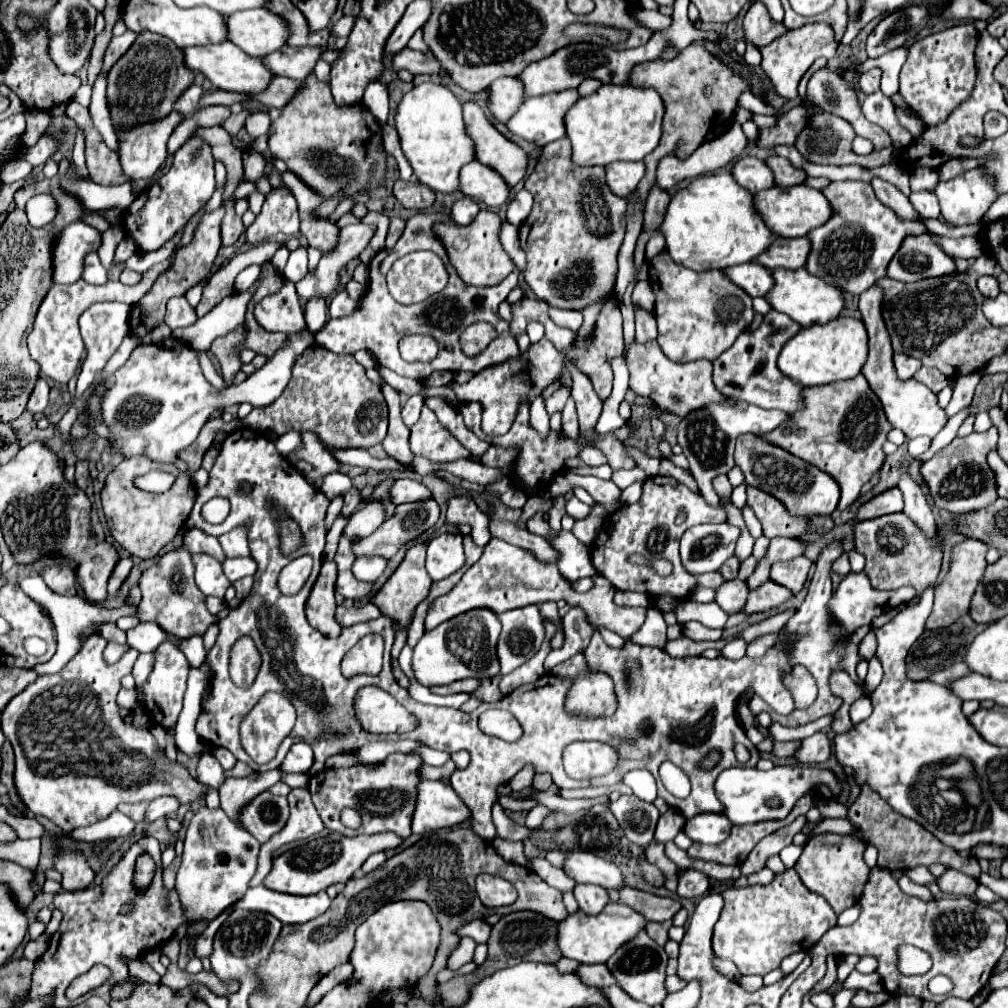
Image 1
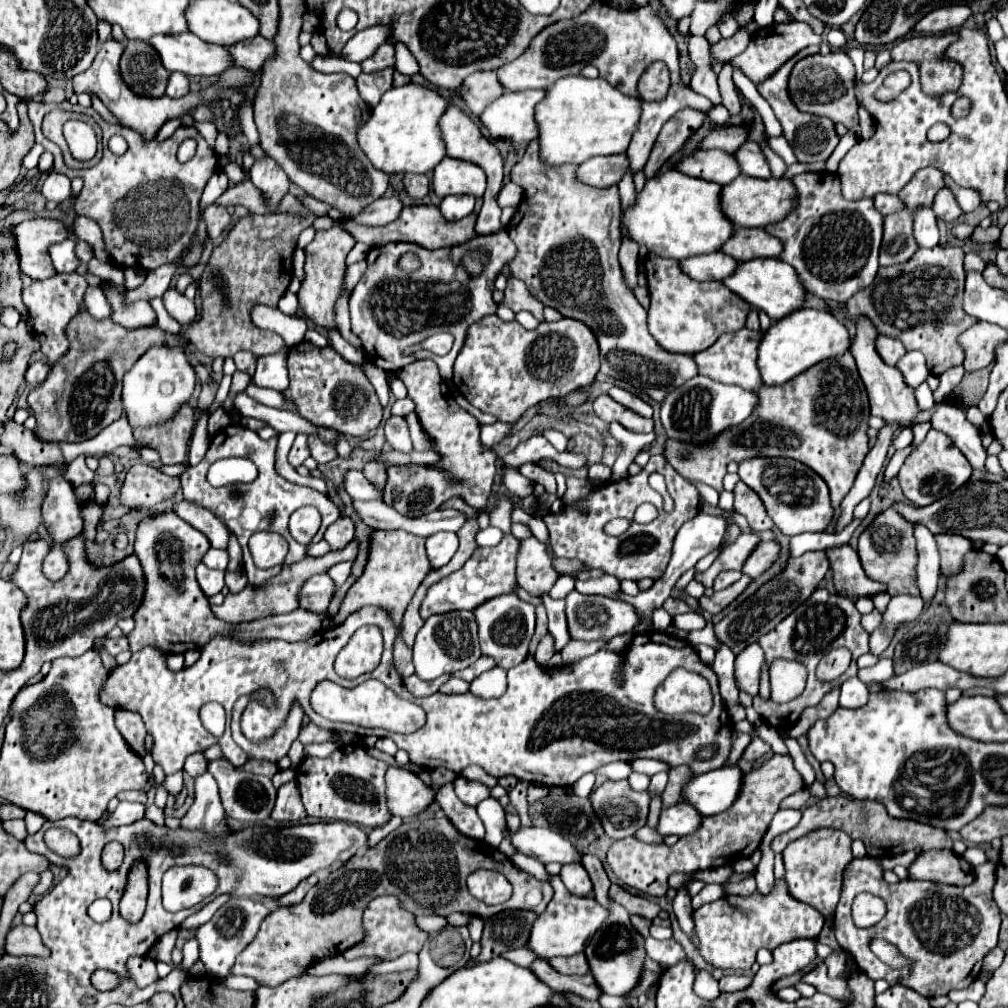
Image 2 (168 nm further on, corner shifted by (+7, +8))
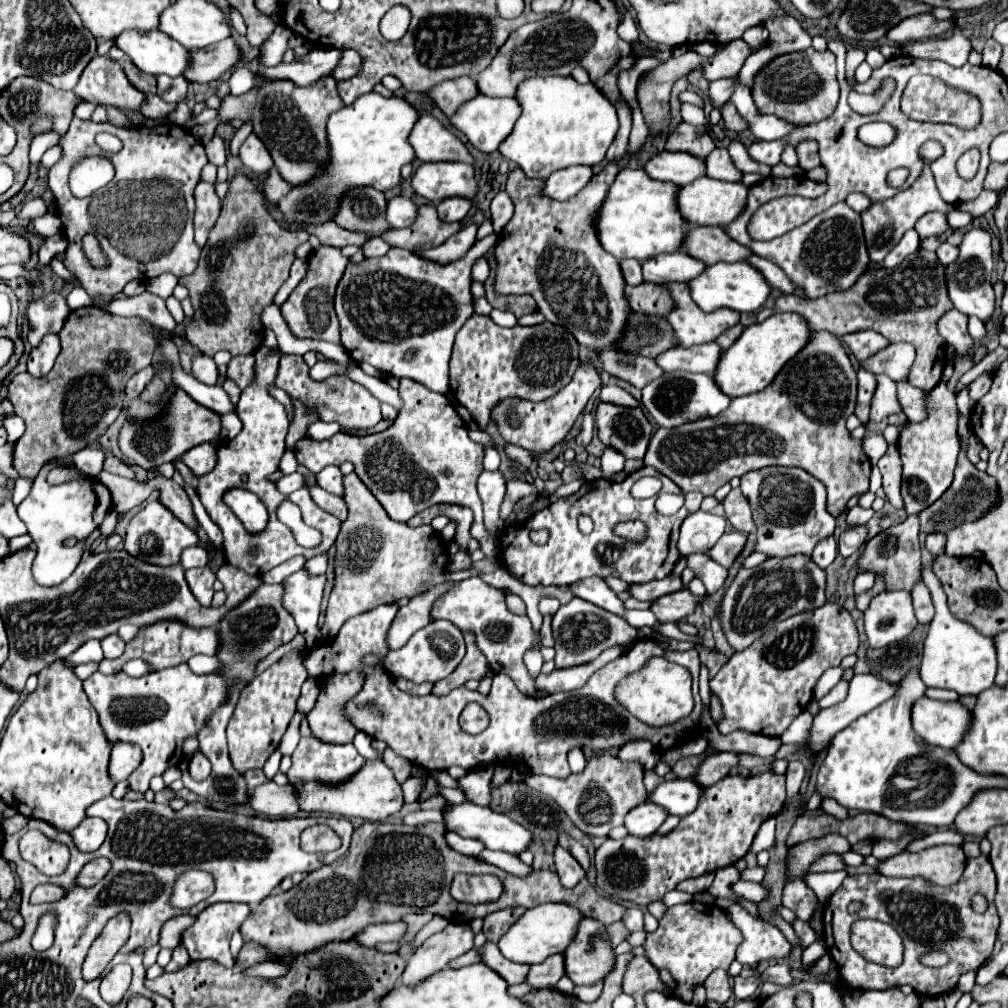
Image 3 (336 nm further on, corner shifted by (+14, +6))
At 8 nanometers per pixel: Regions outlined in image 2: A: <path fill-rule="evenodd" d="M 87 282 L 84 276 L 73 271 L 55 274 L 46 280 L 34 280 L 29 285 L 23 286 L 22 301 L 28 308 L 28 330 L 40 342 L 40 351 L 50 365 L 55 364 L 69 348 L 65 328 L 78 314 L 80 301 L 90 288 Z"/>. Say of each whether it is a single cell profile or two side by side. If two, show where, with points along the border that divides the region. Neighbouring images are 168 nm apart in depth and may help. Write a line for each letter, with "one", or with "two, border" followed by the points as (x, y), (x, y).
A: one

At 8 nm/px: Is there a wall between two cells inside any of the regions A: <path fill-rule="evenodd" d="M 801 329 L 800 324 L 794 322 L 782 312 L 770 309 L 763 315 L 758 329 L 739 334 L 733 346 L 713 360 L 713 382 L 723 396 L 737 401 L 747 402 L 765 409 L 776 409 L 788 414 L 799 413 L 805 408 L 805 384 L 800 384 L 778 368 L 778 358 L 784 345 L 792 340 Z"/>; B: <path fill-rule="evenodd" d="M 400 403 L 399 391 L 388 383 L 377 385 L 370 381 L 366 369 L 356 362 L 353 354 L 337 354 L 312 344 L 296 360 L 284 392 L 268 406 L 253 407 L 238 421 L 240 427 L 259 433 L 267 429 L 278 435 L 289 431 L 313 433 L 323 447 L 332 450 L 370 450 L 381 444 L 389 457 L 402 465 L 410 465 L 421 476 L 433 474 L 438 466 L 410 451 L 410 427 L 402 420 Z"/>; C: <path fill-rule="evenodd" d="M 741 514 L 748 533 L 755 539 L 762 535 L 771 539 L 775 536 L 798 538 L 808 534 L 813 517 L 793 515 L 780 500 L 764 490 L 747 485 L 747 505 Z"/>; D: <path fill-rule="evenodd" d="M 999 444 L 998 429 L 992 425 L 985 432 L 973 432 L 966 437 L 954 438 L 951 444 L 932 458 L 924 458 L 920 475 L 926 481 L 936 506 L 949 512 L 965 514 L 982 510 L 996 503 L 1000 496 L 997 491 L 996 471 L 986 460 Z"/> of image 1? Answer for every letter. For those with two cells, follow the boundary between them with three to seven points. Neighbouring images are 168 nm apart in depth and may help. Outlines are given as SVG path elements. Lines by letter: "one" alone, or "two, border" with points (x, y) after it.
A: one
B: two, border (381, 385), (380, 391), (388, 410), (388, 425), (381, 443)
C: two, border (746, 505), (757, 517), (763, 534)
D: one

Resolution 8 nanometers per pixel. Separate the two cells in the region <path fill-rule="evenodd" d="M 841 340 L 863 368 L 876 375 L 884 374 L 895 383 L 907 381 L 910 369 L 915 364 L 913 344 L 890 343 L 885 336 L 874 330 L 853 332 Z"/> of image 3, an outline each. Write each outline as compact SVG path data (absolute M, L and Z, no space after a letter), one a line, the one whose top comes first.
M862 330L861 332L853 332L850 335L846 335L841 338L843 344L857 360L868 360L875 353L880 350L886 349L889 346L890 341L874 330Z
M898 342L889 344L886 349L862 361L861 366L873 374L884 374L897 383L907 381L913 364L915 364L915 346Z

